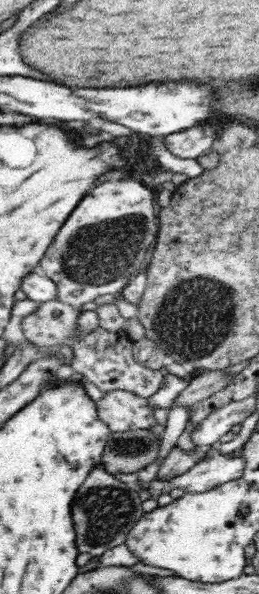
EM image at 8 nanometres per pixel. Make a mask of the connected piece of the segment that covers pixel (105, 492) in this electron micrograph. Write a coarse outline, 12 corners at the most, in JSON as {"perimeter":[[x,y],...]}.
{"perimeter":[[92,469],[72,499],[78,550],[123,545],[141,491]]}

